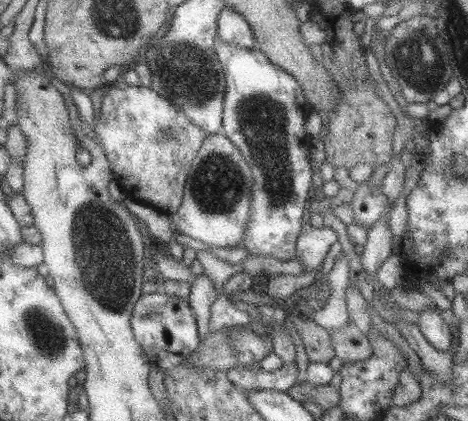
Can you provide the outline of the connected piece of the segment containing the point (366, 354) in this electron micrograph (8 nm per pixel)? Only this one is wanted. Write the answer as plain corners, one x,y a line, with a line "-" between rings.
353,322
340,331
330,331
329,333
336,356
343,362
366,360
372,356
372,343

